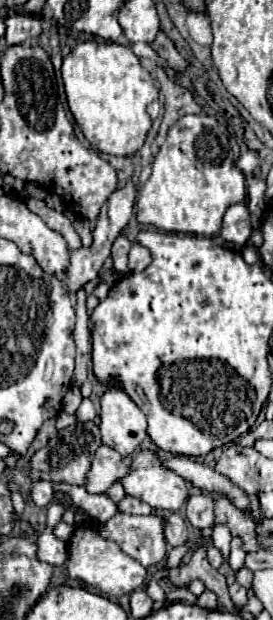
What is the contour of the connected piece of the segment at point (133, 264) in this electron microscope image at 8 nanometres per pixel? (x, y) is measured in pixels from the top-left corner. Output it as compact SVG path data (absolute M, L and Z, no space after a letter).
M136 243L128 255L128 273L142 273L150 265L150 261L152 259L150 259L148 249Z

